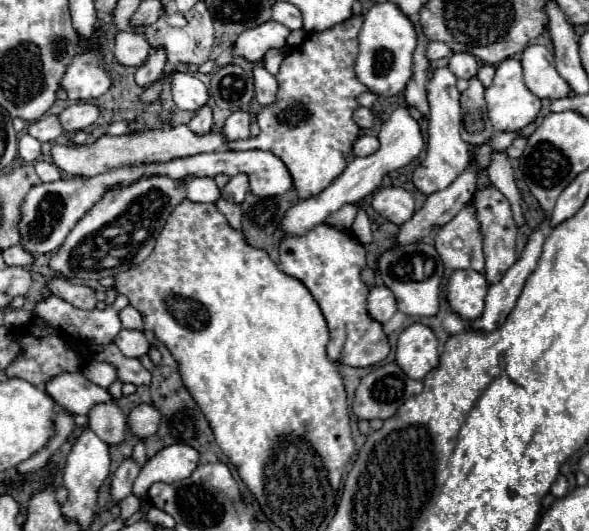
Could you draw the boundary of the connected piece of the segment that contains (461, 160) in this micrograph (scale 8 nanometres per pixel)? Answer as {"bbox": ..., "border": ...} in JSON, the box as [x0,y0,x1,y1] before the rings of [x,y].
{"bbox":[413,67,469,195],"border":[[[445,67],[445,69],[435,69],[435,73],[431,75],[429,85],[427,85],[427,97],[429,97],[429,105],[431,105],[429,129],[427,129],[427,133],[429,133],[427,155],[419,163],[419,167],[413,171],[413,185],[423,195],[433,195],[435,191],[449,187],[459,177],[459,173],[463,173],[469,167],[469,155],[467,155],[469,145],[459,135],[461,109],[459,109],[459,91],[457,91],[455,83],[457,83],[455,75],[451,75],[451,71]]]}

